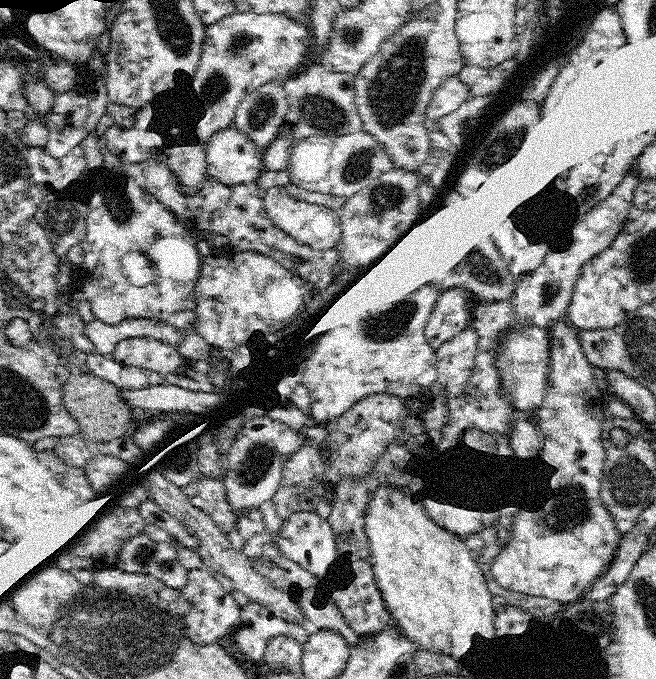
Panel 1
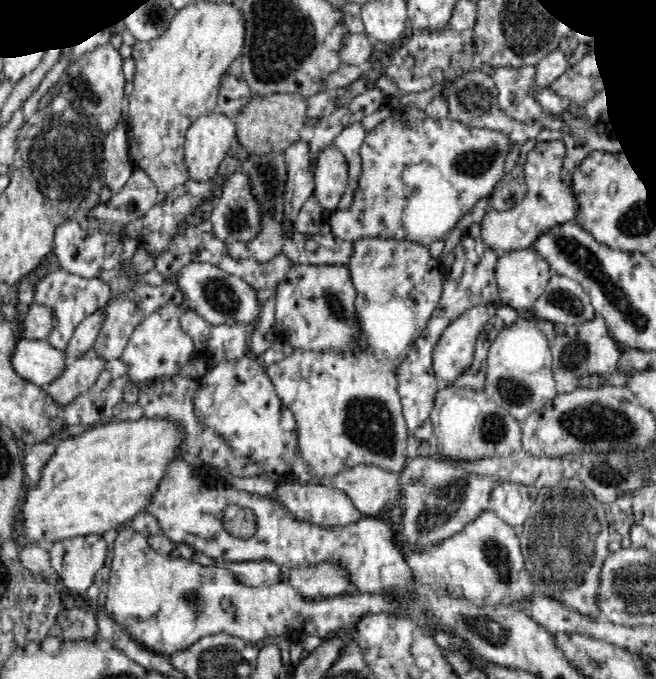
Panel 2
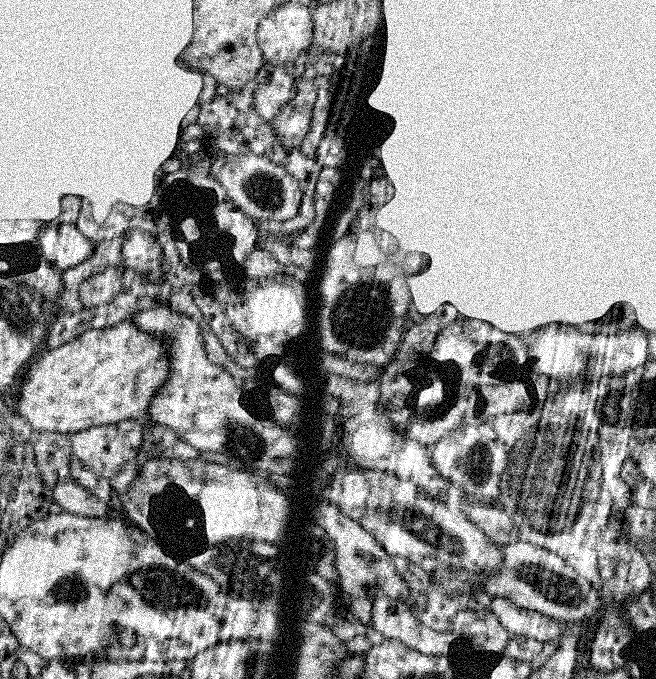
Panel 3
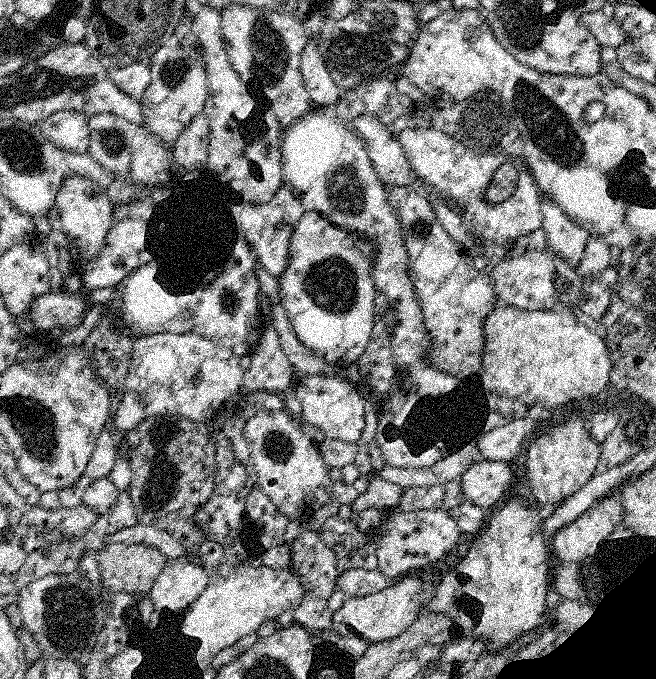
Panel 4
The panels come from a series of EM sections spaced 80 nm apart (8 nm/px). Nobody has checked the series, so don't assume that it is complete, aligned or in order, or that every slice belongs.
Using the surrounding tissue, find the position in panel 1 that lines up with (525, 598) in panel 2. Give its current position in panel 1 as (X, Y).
(524, 125)

